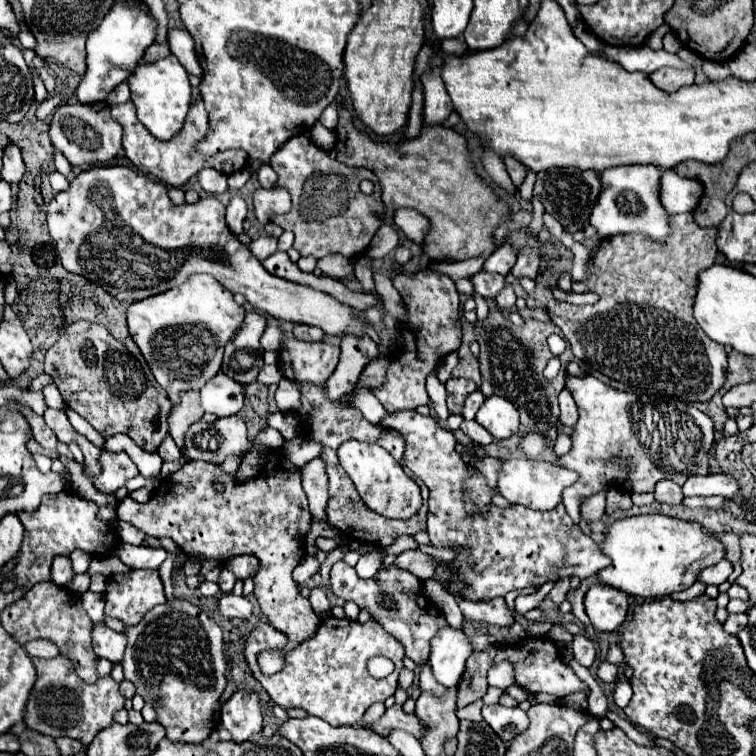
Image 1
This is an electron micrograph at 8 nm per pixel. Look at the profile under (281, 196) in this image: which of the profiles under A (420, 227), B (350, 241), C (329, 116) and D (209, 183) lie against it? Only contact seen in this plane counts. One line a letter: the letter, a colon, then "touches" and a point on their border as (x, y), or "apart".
A: apart
B: touches (290, 200)
C: apart
D: apart

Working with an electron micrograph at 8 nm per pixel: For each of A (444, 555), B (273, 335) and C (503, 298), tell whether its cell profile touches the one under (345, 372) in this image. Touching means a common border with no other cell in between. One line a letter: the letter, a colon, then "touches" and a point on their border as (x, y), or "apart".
A: apart
B: apart
C: apart

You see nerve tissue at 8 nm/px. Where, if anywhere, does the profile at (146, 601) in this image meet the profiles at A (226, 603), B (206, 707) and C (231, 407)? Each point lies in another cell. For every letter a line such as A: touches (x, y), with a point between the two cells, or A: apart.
A: apart
B: touches (145, 614)
C: apart

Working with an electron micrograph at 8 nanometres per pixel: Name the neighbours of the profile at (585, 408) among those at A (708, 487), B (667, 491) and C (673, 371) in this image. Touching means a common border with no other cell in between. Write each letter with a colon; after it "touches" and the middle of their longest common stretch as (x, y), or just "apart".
A: touches (694, 475)
B: touches (666, 479)
C: touches (665, 396)

